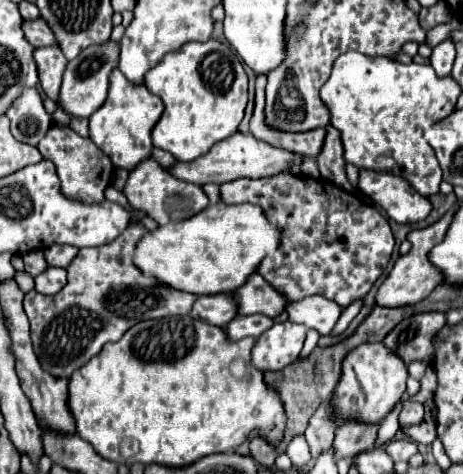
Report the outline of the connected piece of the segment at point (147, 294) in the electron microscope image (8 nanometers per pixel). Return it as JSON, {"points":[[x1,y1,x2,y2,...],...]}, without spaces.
{"points":[[130,223,128,229,116,237,108,245,98,247,84,247,78,251,76,259,68,267,68,283,62,287,56,295,42,295,36,289,28,291,24,295,24,311,30,319,32,329,32,345,34,351,42,363,42,367,52,373,54,377,70,377,76,369,80,369,84,363,94,357,104,343,118,341,132,325,144,321,144,319,158,319,168,315,188,315,192,311,192,305,198,295,178,291,170,285,164,285,156,277,146,275,134,265,134,253,140,239,148,233,148,229,140,223]]}

